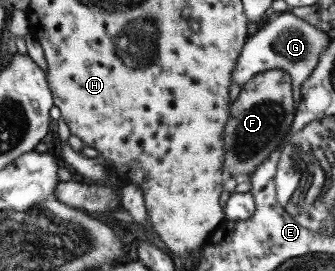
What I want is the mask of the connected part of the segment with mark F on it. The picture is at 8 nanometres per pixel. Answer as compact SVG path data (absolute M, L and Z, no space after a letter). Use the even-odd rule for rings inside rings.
M266 69L256 73L240 87L237 97L230 103L230 115L222 131L224 176L245 178L267 156L278 155L294 116L290 77L282 69Z

